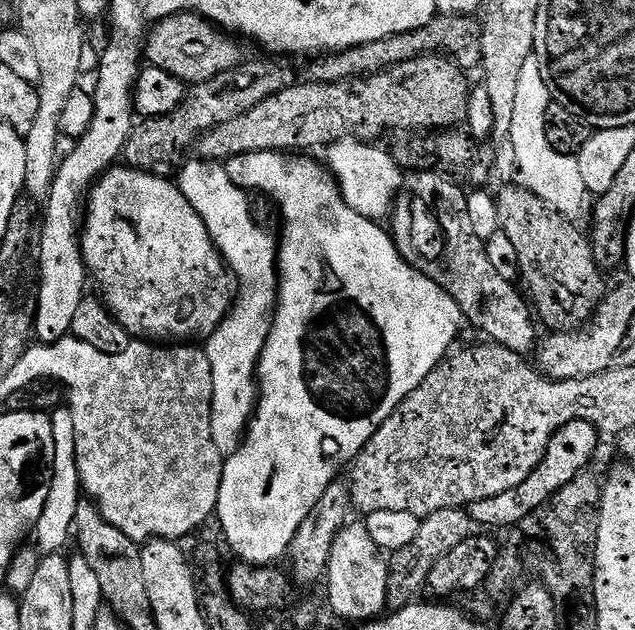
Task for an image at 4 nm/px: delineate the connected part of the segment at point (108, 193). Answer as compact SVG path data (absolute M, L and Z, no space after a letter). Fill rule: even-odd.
M116 164L99 177L85 199L83 262L94 285L96 282L103 289L102 301L128 334L139 340L206 340L231 310L233 279L193 204L185 200L172 179L170 182L159 176L149 170Z

